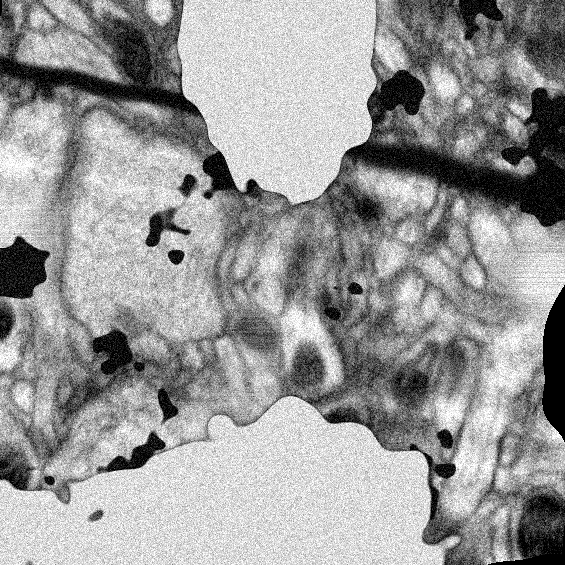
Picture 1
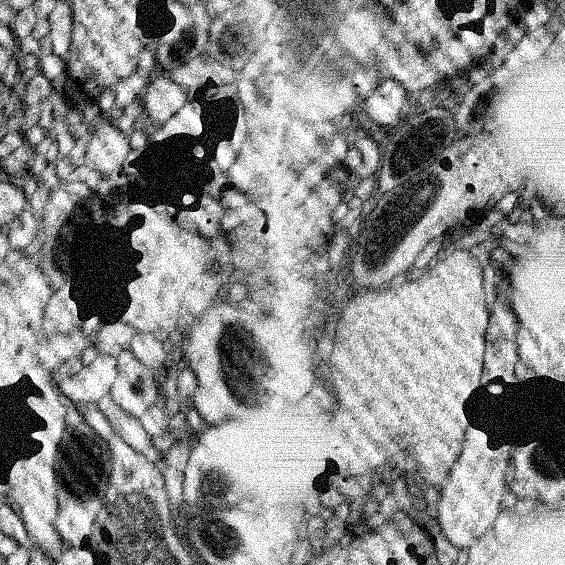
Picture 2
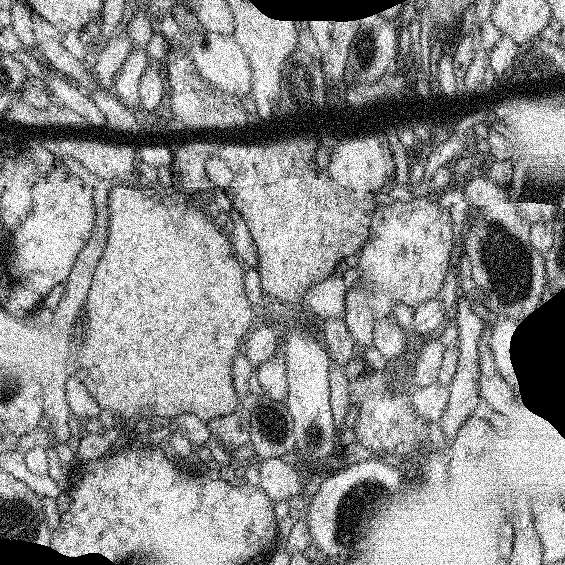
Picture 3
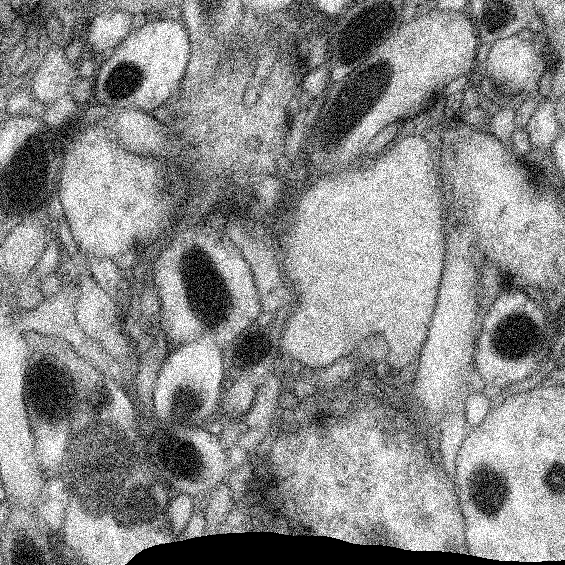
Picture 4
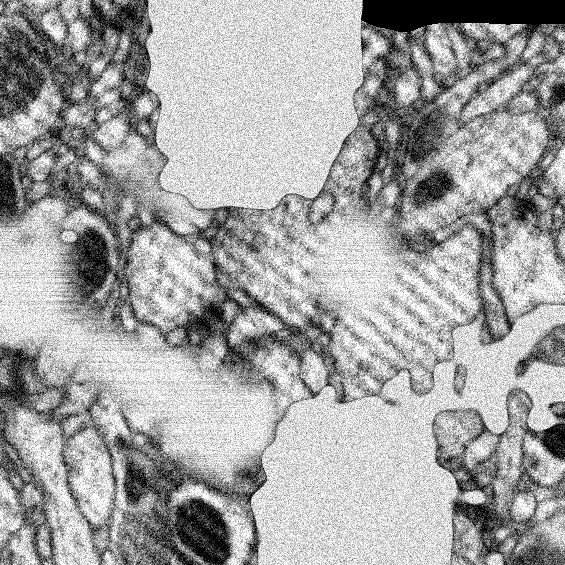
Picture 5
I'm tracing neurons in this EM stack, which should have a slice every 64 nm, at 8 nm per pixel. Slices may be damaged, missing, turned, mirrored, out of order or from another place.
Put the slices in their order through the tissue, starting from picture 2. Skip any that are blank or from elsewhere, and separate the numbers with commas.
2, 4, 1, 5, 3

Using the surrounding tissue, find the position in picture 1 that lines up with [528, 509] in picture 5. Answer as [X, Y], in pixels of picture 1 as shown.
[21, 398]

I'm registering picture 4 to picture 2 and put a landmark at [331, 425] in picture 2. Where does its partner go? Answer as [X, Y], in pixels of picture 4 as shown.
[298, 317]

